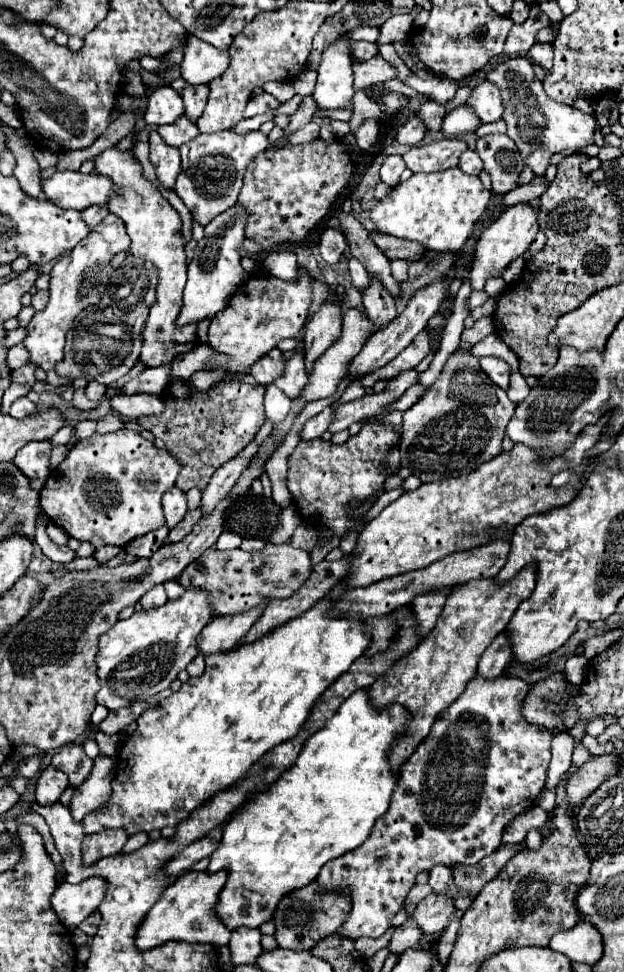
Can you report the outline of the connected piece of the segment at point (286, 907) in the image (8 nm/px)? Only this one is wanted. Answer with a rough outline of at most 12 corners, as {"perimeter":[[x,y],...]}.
{"perimeter":[[318,883],[274,909],[278,947],[308,951],[350,913],[350,893]]}

